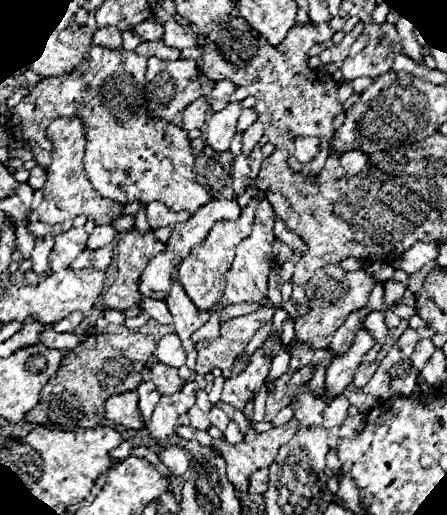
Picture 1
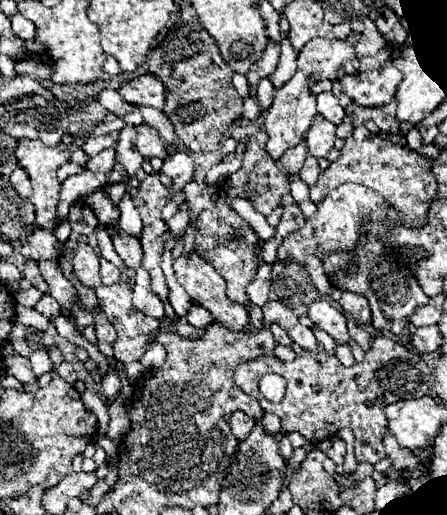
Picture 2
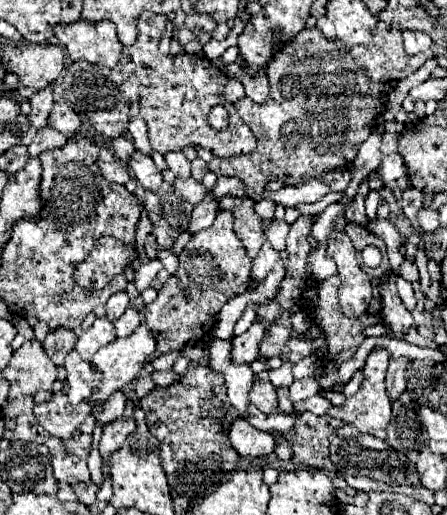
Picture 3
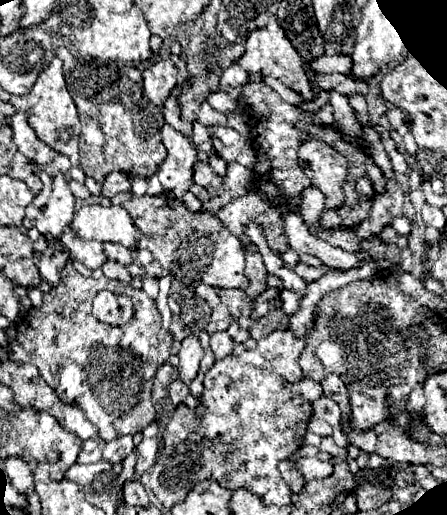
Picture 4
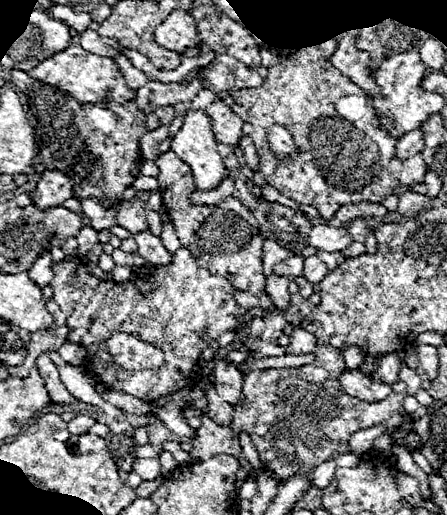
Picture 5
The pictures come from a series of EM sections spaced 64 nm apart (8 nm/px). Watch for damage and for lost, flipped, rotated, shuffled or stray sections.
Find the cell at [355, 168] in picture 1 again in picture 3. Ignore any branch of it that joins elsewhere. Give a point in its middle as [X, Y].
[257, 87]

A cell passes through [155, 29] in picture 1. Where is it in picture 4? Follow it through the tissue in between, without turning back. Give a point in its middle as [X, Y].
[133, 492]

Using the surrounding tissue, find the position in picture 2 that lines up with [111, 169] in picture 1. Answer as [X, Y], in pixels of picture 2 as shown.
[355, 205]

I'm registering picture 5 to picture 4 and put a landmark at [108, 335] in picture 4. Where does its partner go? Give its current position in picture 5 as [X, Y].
[307, 143]

